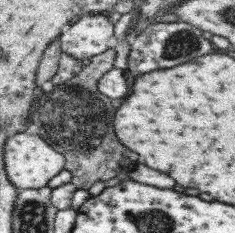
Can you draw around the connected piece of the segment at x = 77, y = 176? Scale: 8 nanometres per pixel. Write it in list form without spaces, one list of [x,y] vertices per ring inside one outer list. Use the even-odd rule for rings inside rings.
[[[107,49],[89,58],[89,63],[71,79],[53,85],[45,81],[31,102],[29,118],[37,127],[37,135],[64,158],[64,169],[71,174],[71,183],[76,189],[88,189],[94,181],[113,179],[121,169],[137,163],[137,157],[121,147],[115,139],[113,117],[116,109],[113,101],[96,89],[101,76],[112,68],[115,52]]]

